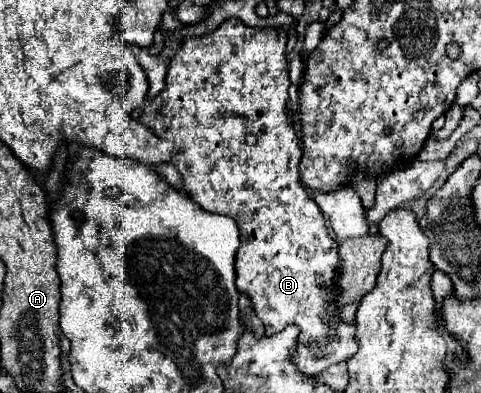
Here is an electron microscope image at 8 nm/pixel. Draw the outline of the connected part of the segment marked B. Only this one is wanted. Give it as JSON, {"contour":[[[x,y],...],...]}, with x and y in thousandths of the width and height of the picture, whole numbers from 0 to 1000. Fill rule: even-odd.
{"contour":[[[476,46],[468,51],[451,76],[443,76],[439,87],[430,92],[418,92],[418,97],[380,97],[372,127],[364,132],[364,142],[356,148],[356,163],[351,163],[351,183],[347,183],[347,219],[343,229],[331,239],[331,254],[318,249],[306,270],[293,270],[289,280],[281,280],[281,300],[293,305],[293,316],[301,316],[306,326],[314,326],[326,346],[351,356],[360,372],[364,372],[364,387],[372,402],[364,402],[364,422],[368,433],[376,438],[380,448],[380,473],[385,473],[385,489],[426,534],[426,539],[443,539],[443,545],[468,545],[468,550],[480,550],[497,585],[501,585],[501,626],[493,636],[493,651],[489,651],[489,692],[493,692],[493,733],[501,743],[509,743],[522,768],[526,768],[526,784],[530,784],[530,799],[543,809],[543,819],[551,824],[551,850],[572,850],[572,845],[584,845],[584,835],[593,835],[597,824],[617,824],[626,835],[626,850],[622,850],[622,875],[617,875],[617,931],[626,947],[642,952],[642,957],[663,957],[676,936],[684,936],[688,926],[705,926],[705,921],[717,921],[726,916],[738,896],[742,896],[742,875],[734,865],[734,845],[738,845],[738,814],[734,819],[717,819],[709,809],[709,779],[696,768],[696,743],[701,743],[701,728],[696,728],[696,702],[701,702],[701,687],[709,677],[709,656],[705,656],[705,641],[696,631],[696,611],[684,601],[684,585],[676,575],[676,560],[672,560],[672,545],[663,534],[663,524],[642,509],[638,489],[630,483],[630,473],[622,468],[622,438],[617,438],[617,422],[622,422],[622,407],[626,407],[626,377],[622,377],[622,351],[617,351],[617,336],[609,326],[609,300],[601,290],[601,163],[597,163],[597,87],[593,76],[584,71],[530,71],[522,81],[522,66],[505,61],[497,46]],[[688,768],[696,774],[696,794],[684,799],[684,779]]]}

